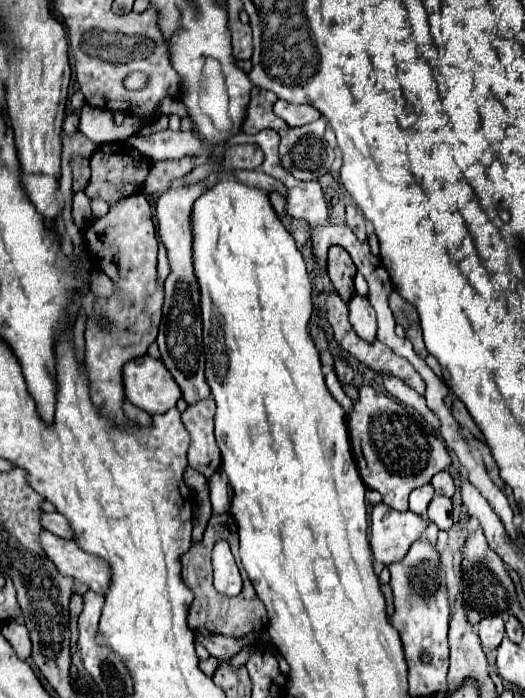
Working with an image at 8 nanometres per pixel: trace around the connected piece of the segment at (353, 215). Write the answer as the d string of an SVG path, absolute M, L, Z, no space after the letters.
M347 206L347 226L353 230L353 234L359 240L367 240L367 234L365 234L365 218L357 212L355 206Z

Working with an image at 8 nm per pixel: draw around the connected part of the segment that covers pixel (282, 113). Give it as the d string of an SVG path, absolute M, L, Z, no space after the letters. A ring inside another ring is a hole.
M277 100L275 106L273 106L273 112L283 118L289 126L303 126L303 124L309 124L309 122L315 122L321 114L309 106L309 104L289 104L285 100Z

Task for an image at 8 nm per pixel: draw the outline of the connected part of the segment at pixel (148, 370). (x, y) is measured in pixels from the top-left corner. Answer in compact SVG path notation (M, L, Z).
M147 354L141 358L135 358L123 366L123 386L127 400L133 406L137 406L149 414L165 414L181 398L181 388L177 386L177 382L173 380L173 376L165 368L165 364Z

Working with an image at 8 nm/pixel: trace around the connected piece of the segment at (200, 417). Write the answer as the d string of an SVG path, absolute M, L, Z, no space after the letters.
M207 398L195 406L189 406L183 412L183 424L191 434L189 446L189 466L201 472L205 478L221 466L221 454L213 436L213 416L215 416L215 400Z

